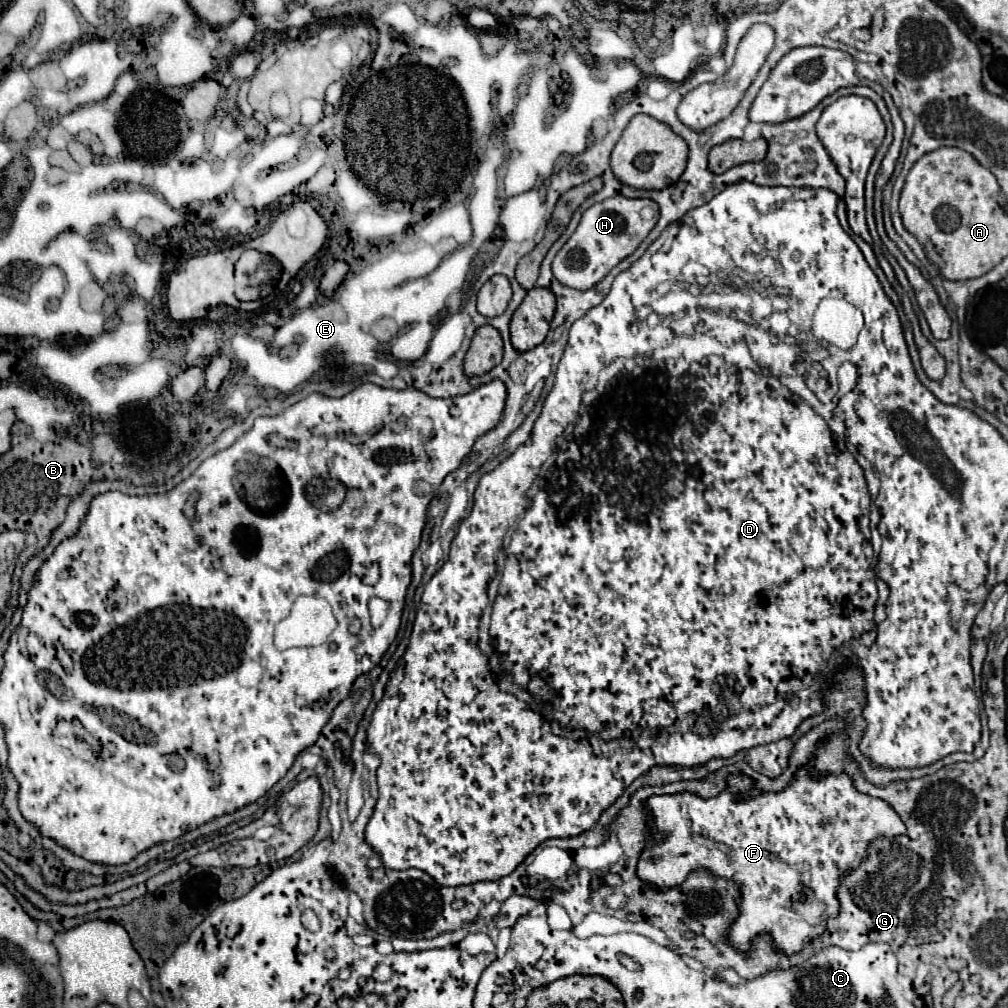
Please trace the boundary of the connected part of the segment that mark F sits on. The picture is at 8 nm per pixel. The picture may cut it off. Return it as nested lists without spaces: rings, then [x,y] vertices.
[[[799,766],[789,786],[779,792],[759,792],[753,798],[747,798],[747,792],[755,786],[755,780],[743,772],[731,774],[727,778],[725,790],[713,798],[703,798],[695,792],[679,794],[661,794],[649,796],[643,802],[645,814],[651,816],[647,824],[649,836],[663,838],[663,842],[647,842],[645,850],[639,854],[637,878],[645,880],[651,888],[667,892],[683,884],[693,870],[711,870],[713,876],[737,882],[741,890],[739,898],[739,916],[733,920],[727,942],[749,954],[753,950],[753,940],[759,934],[769,934],[773,938],[773,948],[785,956],[801,952],[809,940],[823,936],[829,918],[839,916],[839,898],[837,890],[841,888],[841,878],[847,872],[861,866],[867,858],[871,842],[879,836],[901,836],[907,832],[905,822],[885,800],[861,794],[847,772],[811,776],[807,766]]]

